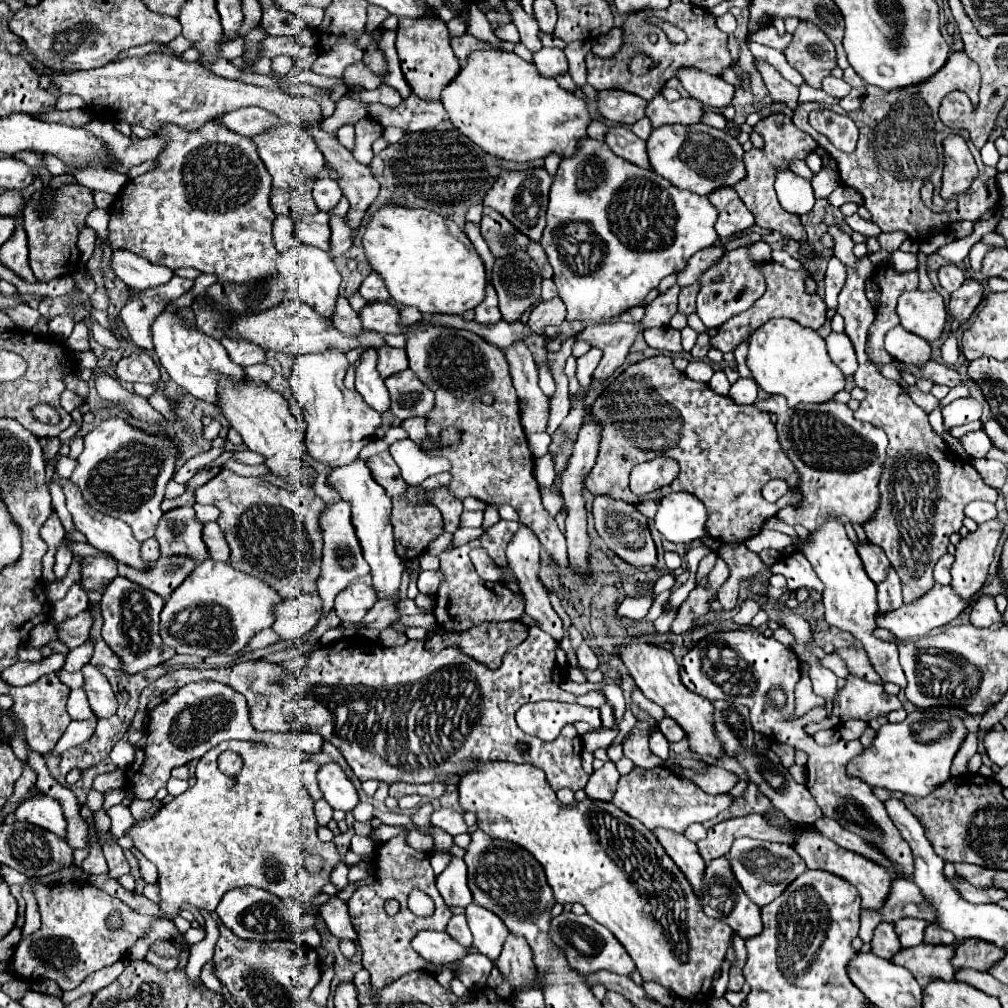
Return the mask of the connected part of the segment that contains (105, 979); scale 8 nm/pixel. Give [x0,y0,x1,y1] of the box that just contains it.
[63,958,129,1004]

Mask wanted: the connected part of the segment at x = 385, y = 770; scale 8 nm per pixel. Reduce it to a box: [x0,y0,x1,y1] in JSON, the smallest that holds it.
[139,627,605,792]

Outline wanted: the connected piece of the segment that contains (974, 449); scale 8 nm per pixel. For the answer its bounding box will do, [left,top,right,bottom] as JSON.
[961,430,991,458]

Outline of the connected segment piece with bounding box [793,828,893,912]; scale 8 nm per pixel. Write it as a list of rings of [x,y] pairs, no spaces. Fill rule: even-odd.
[[[799,828],[795,832],[793,848],[801,854],[807,868],[825,870],[825,872],[831,872],[831,874],[855,884],[863,898],[863,910],[875,910],[875,912],[883,910],[883,902],[887,900],[887,896],[891,892],[891,882],[893,882],[893,874],[889,870],[883,870],[883,866],[871,862],[869,858],[859,858],[859,854],[851,854],[849,850],[843,850],[829,838],[823,838],[823,834],[819,836],[817,830],[813,830],[813,828],[807,828],[807,830]]]

